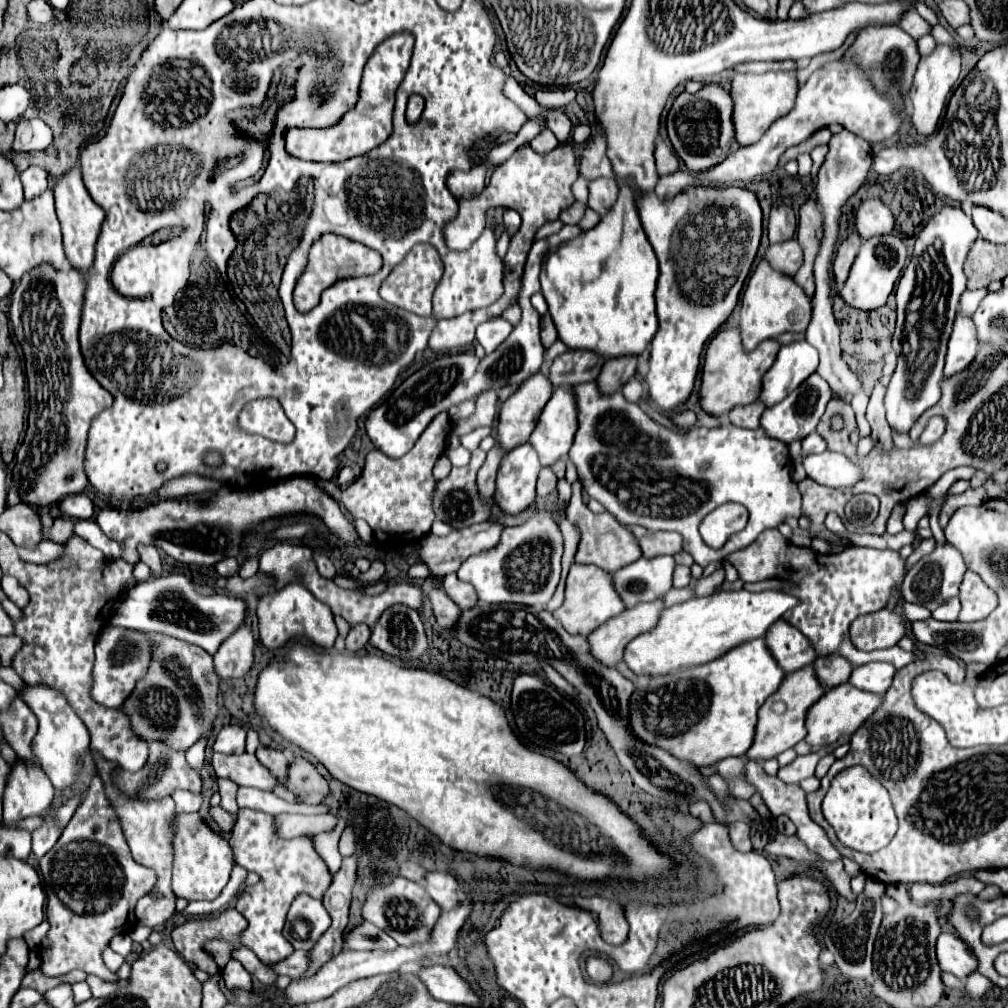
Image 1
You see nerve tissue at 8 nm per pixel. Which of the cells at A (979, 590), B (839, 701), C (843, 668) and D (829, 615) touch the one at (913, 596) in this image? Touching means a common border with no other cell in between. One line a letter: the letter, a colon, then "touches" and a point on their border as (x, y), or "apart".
A: touches (961, 582)
B: apart
C: apart
D: touches (903, 579)

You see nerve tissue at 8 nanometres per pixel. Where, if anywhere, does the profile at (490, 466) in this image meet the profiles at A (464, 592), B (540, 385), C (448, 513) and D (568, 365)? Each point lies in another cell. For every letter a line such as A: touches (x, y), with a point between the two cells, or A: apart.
A: apart
B: touches (501, 448)
C: touches (475, 484)
D: apart

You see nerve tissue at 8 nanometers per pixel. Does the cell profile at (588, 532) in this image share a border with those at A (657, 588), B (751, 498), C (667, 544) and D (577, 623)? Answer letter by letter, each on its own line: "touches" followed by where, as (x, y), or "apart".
A: touches (627, 564)
B: touches (615, 518)
C: touches (640, 547)
D: touches (595, 565)

